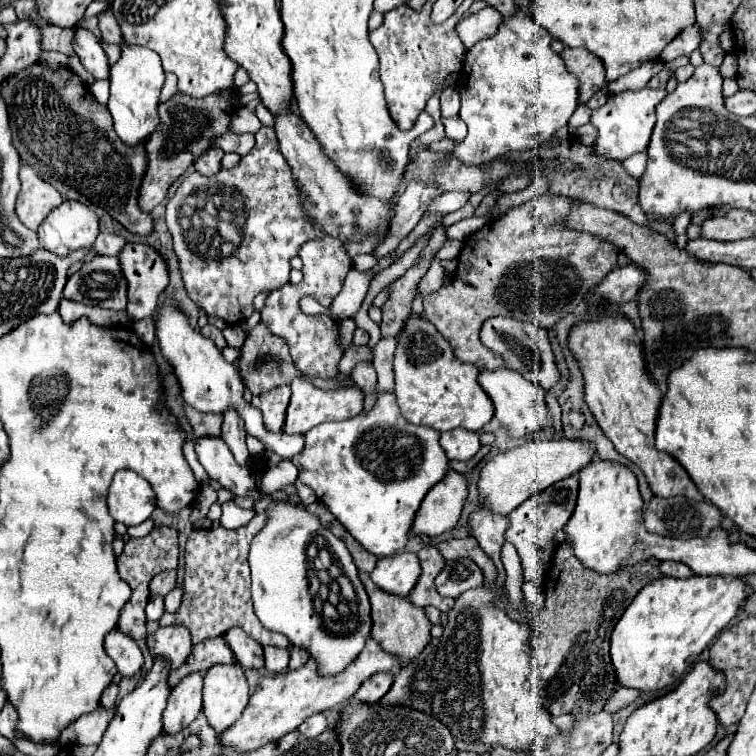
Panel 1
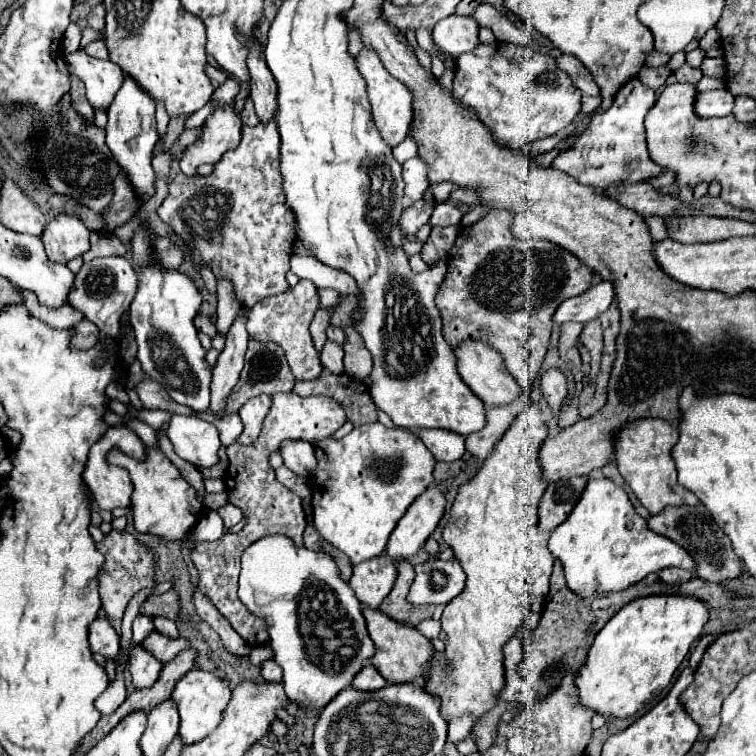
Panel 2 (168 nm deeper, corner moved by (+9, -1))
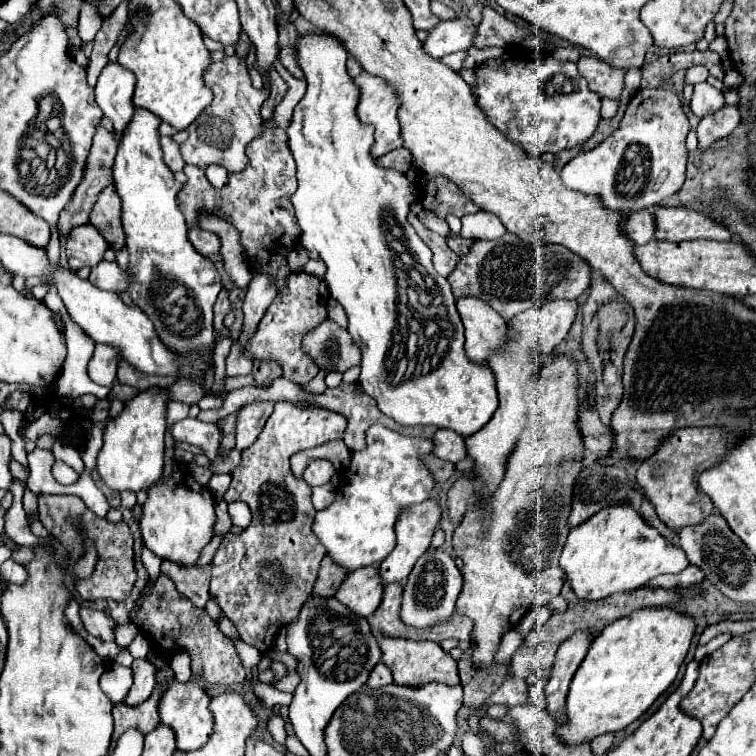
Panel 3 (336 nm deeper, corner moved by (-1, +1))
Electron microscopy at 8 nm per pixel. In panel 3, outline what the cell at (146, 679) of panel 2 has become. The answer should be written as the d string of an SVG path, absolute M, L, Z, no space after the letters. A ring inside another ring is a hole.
M135 659L131 667L135 673L135 681L125 699L125 705L129 705L129 707L139 705L145 699L149 699L155 683L157 683L157 667L153 663L149 663L149 659Z

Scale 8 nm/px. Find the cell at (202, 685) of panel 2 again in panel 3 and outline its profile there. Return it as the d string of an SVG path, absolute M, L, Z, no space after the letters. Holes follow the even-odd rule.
M175 679L175 683L171 681L167 691L161 697L159 703L159 717L161 723L169 725L175 731L175 739L177 739L177 747L181 751L195 751L199 747L203 747L203 743L207 743L207 739L211 737L211 727L213 727L213 719L211 719L211 695L197 683L197 681L187 681L187 683L179 683Z

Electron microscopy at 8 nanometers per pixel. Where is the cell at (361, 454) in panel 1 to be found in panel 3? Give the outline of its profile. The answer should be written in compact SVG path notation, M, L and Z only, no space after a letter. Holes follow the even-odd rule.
M383 425L369 427L365 439L367 447L353 451L349 467L341 471L345 481L339 485L335 501L317 513L313 523L313 531L331 559L349 571L379 565L395 547L395 523L399 513L429 499L435 487L435 479L423 463L423 457L433 451L431 439L405 437Z

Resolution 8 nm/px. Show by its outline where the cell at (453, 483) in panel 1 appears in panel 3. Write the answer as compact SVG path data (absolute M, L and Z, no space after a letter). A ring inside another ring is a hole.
M427 499L419 505L413 505L411 509L405 509L401 515L399 515L399 521L395 525L395 533L397 533L397 545L395 549L383 559L383 563L379 565L379 575L383 579L383 583L399 583L399 581L405 581L407 575L411 573L411 567L417 563L417 559L427 551L429 543L431 543L431 537L439 525L439 519L441 519L441 507L435 499Z

